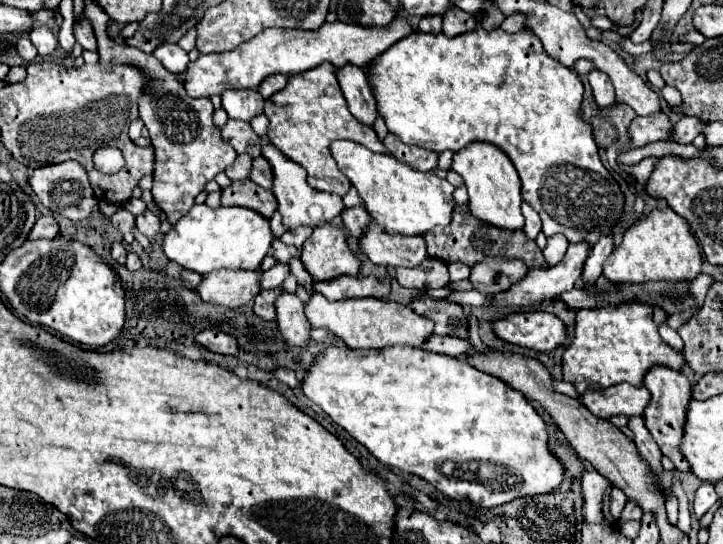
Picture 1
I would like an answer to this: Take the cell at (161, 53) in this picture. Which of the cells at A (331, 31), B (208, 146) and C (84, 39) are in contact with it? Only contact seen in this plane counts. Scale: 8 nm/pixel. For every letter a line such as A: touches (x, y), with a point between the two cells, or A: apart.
A: touches (185, 68)
B: touches (165, 67)
C: apart

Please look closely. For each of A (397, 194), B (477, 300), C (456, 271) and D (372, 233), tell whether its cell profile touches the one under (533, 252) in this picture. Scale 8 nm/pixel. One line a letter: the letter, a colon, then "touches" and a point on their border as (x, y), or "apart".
A: touches (441, 226)
B: apart
C: touches (462, 262)
D: touches (425, 245)

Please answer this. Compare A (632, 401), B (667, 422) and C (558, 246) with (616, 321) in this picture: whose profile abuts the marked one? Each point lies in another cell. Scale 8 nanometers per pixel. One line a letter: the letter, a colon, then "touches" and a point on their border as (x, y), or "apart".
A: touches (622, 383)
B: touches (659, 365)
C: apart

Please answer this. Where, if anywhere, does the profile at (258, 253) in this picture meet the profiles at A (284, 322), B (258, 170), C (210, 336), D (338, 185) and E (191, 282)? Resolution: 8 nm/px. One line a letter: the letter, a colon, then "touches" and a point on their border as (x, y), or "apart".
A: apart
B: apart
C: apart
D: apart
E: touches (192, 271)

